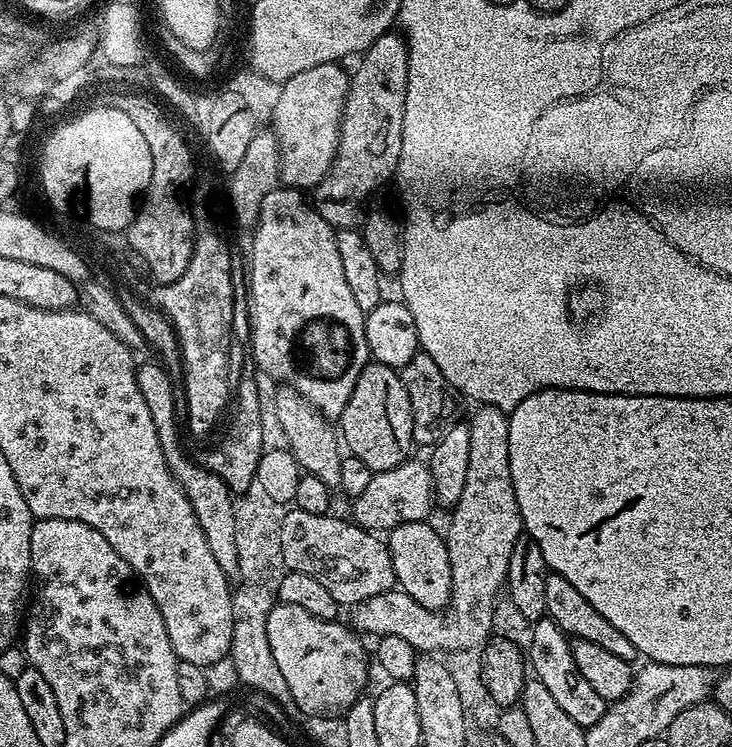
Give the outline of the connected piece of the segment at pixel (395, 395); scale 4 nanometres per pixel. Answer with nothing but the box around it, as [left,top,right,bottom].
[338,362,413,474]

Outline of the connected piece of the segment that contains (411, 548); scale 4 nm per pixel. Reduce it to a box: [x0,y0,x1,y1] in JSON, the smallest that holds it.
[386,522,452,610]

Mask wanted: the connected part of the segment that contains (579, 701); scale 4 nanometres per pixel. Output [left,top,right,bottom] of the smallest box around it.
[526,618,606,730]

